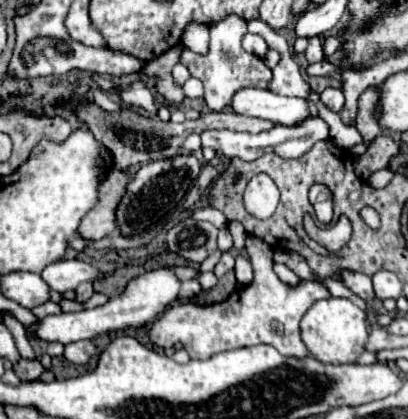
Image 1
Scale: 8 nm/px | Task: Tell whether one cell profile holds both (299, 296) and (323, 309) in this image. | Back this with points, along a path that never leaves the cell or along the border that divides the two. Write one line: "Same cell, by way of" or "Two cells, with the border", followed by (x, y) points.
Two cells, with the border (310, 356), (308, 348), (306, 348), (300, 336), (300, 320), (314, 305), (314, 302), (332, 297)

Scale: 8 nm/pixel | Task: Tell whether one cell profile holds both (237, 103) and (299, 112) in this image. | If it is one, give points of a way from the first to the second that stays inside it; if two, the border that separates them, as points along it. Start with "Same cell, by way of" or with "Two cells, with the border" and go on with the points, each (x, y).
Same cell, by way of (254, 108)

